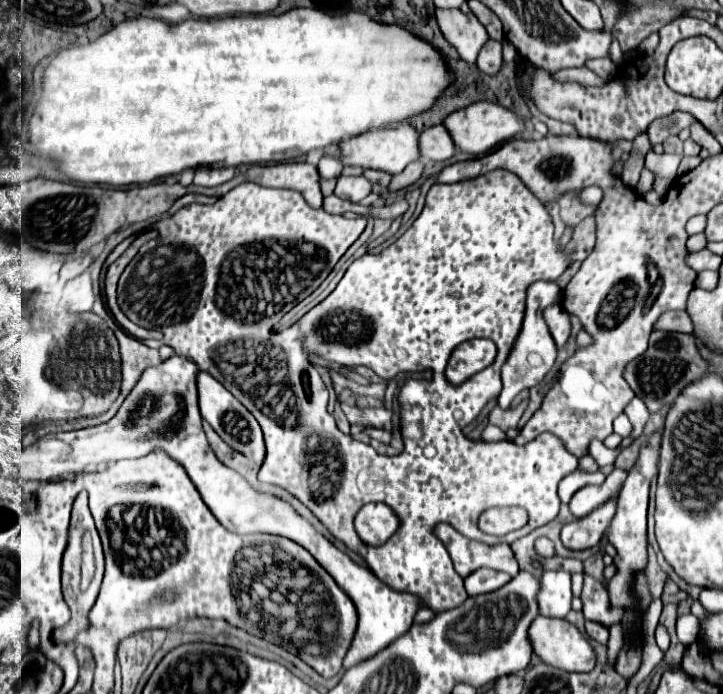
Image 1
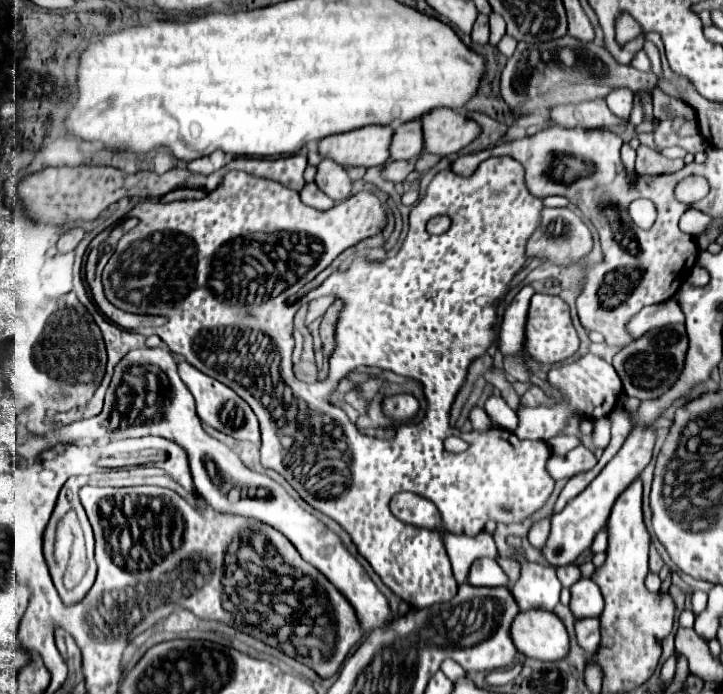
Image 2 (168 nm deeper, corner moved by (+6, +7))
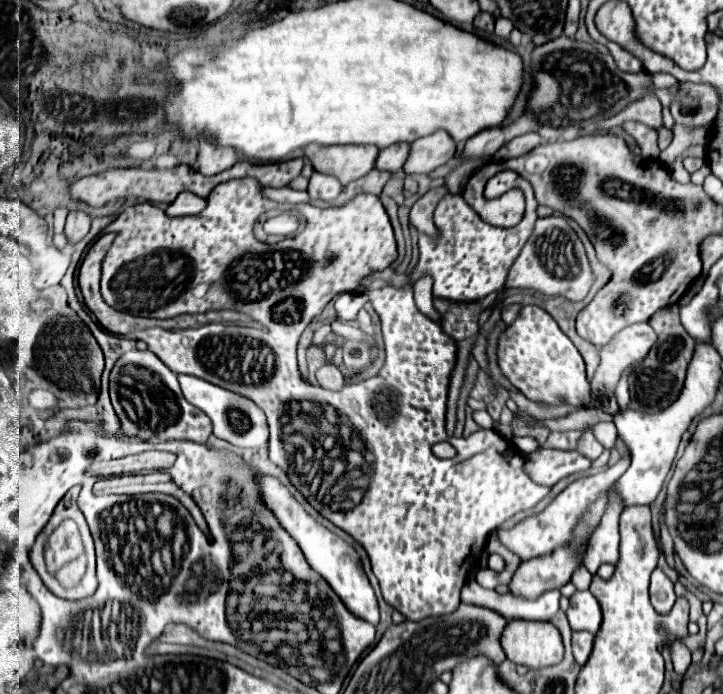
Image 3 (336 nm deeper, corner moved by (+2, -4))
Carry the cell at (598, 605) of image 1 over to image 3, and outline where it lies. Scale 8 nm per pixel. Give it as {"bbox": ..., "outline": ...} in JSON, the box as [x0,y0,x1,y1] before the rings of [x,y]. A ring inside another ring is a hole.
{"bbox":[566,590,602,634],"outline":[[[588,590],[572,594],[570,608],[566,614],[568,614],[568,622],[572,630],[586,630],[590,634],[596,634],[602,622],[600,604]]]}

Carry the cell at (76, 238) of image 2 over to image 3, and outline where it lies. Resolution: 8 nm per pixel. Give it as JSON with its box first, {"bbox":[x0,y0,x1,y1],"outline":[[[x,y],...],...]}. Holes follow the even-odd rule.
{"bbox":[64,210,90,242],"outline":[[[72,210],[66,218],[66,228],[64,234],[68,242],[80,242],[90,230],[90,216],[82,210]]]}

